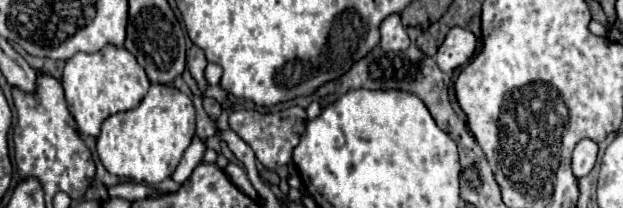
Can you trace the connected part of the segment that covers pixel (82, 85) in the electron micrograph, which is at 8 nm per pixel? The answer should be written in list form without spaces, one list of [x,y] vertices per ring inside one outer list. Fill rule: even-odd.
[[[104,46],[100,52],[78,52],[70,60],[66,60],[62,88],[66,94],[68,110],[74,116],[80,134],[98,136],[100,126],[108,116],[132,110],[136,108],[136,104],[140,104],[150,88],[150,82],[144,68],[140,68],[136,58],[126,48]]]

